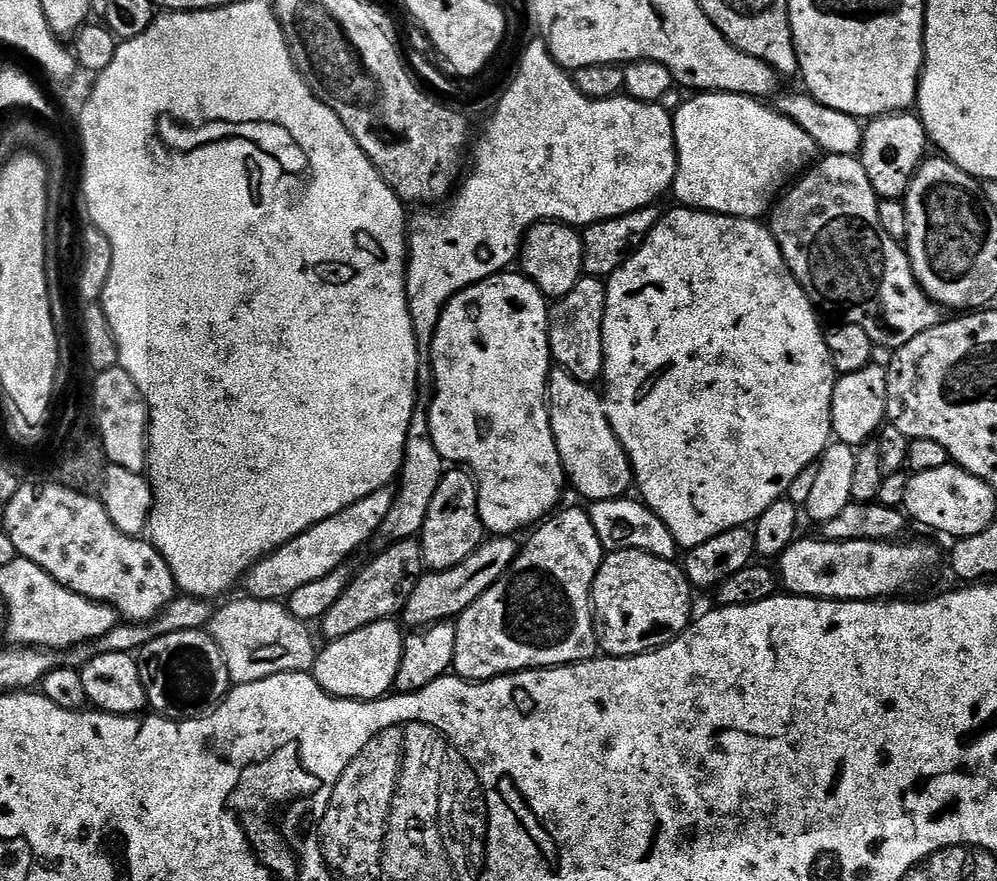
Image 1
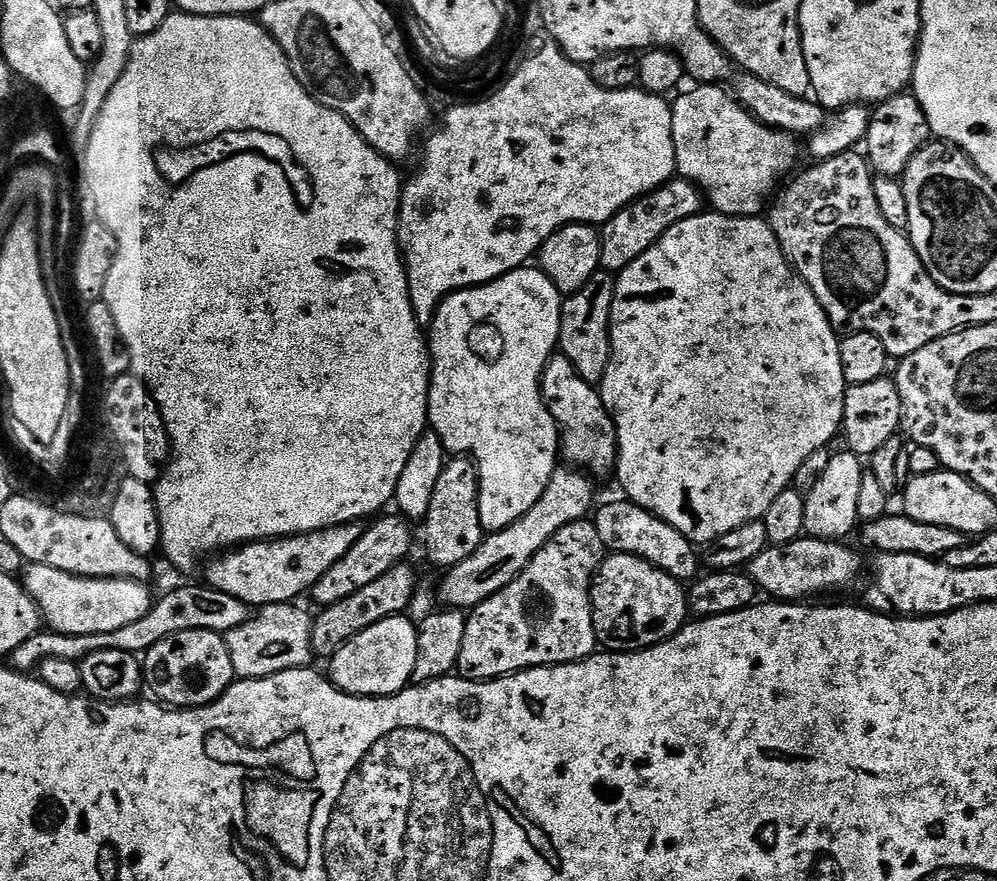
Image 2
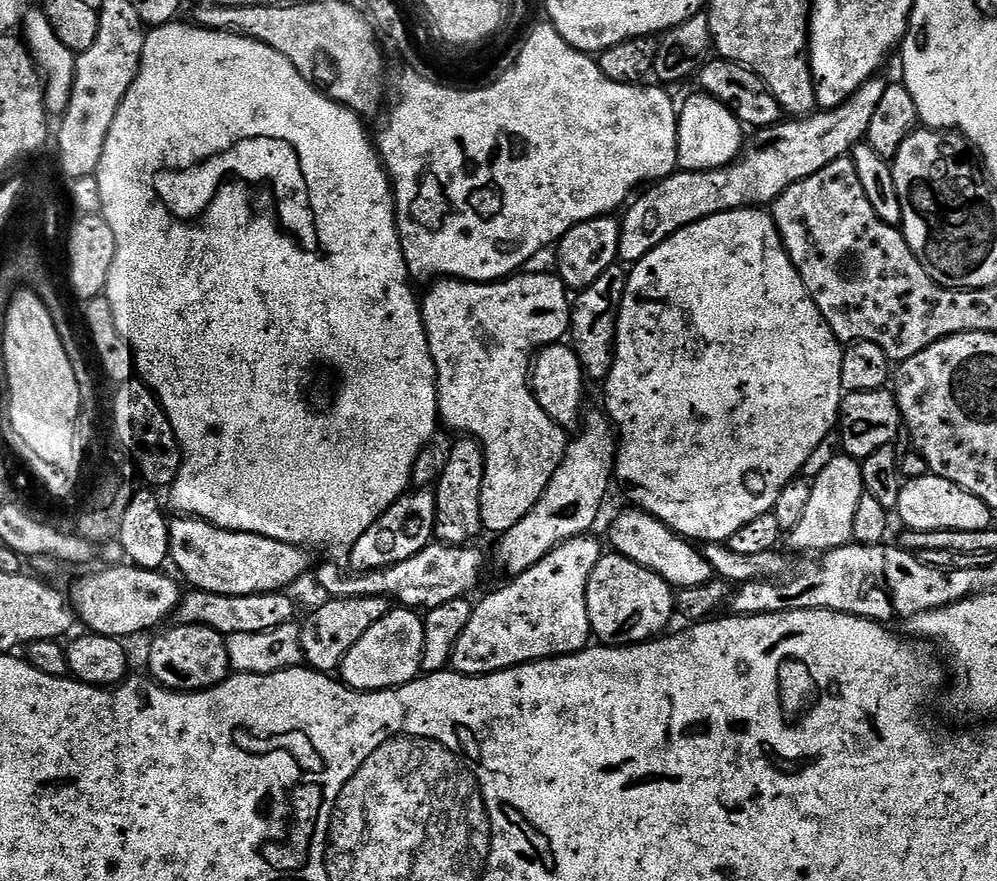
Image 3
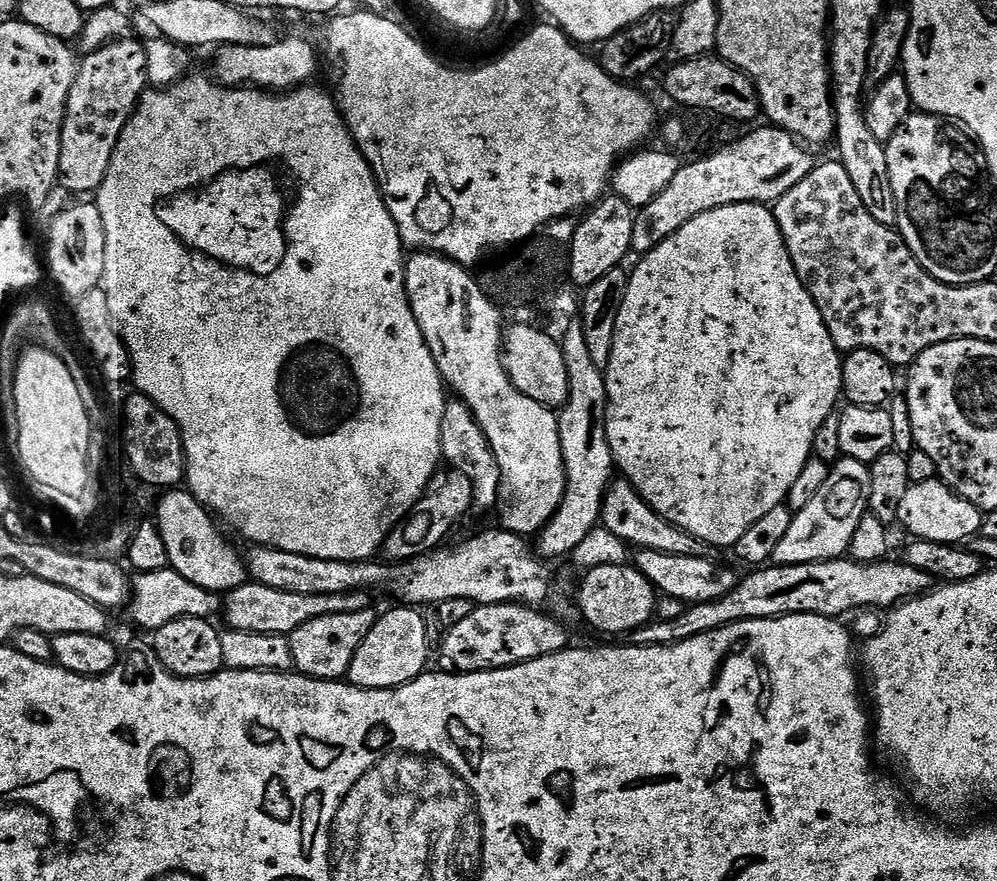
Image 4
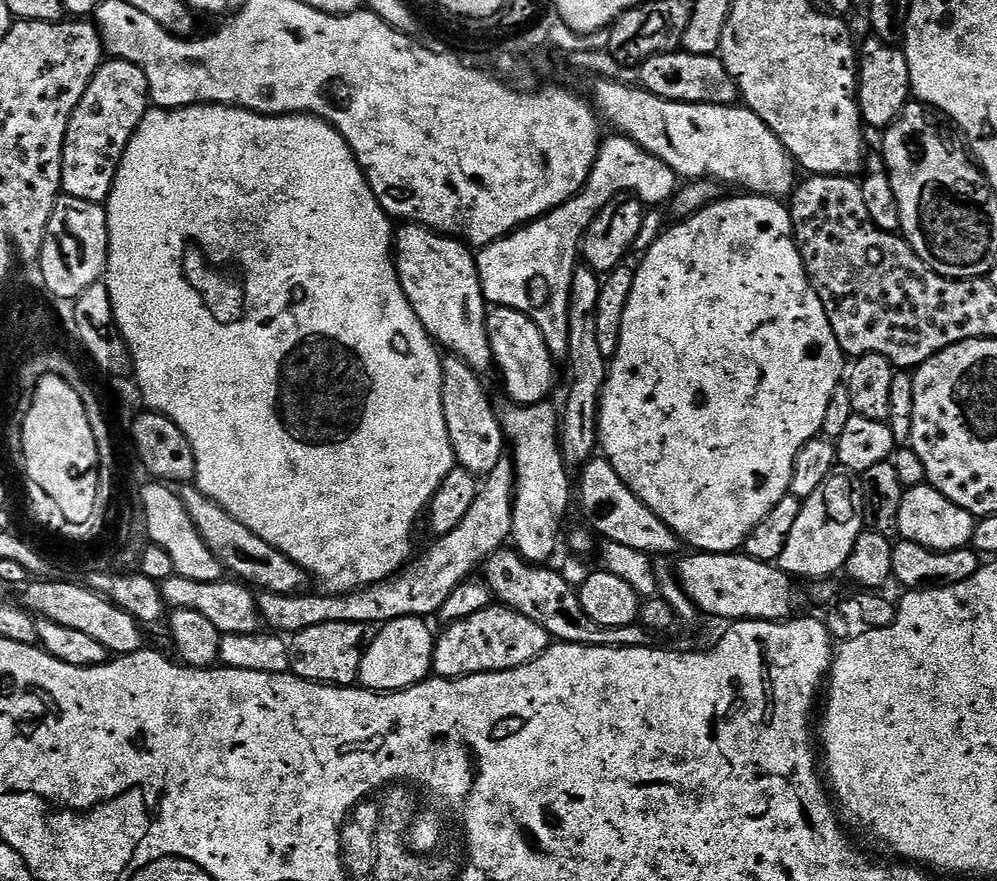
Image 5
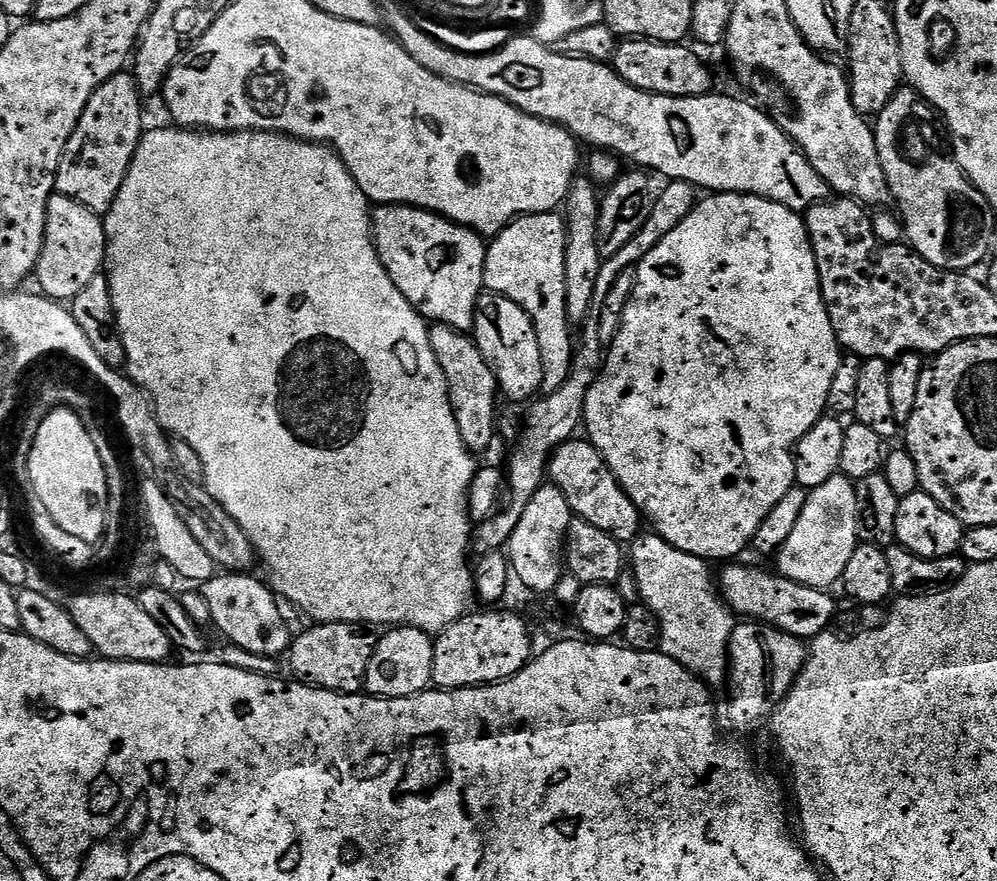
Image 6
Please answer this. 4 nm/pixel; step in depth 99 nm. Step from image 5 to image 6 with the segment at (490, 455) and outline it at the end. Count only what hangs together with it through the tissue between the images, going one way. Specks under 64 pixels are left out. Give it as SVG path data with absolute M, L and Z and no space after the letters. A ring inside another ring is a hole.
M433 323L428 329L428 337L430 350L434 350L434 358L438 358L438 366L442 366L442 374L446 378L450 406L458 422L458 434L462 434L462 442L466 442L471 452L481 454L491 446L496 436L498 385L494 370L490 370L486 358L482 358L482 350L478 350L475 339L469 333Z

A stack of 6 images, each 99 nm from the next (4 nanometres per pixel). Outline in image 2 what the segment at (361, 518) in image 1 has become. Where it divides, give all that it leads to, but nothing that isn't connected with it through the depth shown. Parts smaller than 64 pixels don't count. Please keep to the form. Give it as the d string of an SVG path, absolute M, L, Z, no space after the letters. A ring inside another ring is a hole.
M353 522L336 524L317 532L301 532L242 544L209 559L203 579L207 587L222 590L222 594L230 594L256 610L267 604L286 604L295 601L295 596L303 592L305 595L311 590L318 578L322 578L322 574L326 574L326 570L330 570L330 566L334 566L350 546L354 546L354 542L358 542L361 531L361 525Z

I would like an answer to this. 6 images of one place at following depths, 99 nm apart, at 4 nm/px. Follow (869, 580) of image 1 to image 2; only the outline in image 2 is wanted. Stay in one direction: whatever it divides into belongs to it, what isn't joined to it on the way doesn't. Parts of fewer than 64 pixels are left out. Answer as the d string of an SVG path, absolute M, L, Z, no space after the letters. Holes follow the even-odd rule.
M801 538L799 540L795 540L794 542L790 542L789 544L773 544L767 548L764 548L760 553L758 553L753 560L751 560L746 566L746 571L749 576L751 576L753 582L755 582L757 589L761 593L769 592L769 597L775 598L780 602L800 602L805 598L804 596L816 596L819 592L828 592L831 588L844 588L848 583L851 582L852 579L856 576L856 556L851 552L848 548L843 548L843 543L834 541L834 540L813 540L811 538Z

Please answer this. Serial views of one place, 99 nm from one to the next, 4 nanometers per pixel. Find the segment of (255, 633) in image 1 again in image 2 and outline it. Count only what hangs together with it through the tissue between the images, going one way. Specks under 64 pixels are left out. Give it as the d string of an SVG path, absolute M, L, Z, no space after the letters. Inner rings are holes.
M295 603L267 604L255 614L249 615L248 621L242 626L231 628L226 633L226 641L230 652L230 662L234 666L237 677L245 680L257 680L270 674L278 674L287 668L306 668L313 663L312 622L313 617L307 616Z

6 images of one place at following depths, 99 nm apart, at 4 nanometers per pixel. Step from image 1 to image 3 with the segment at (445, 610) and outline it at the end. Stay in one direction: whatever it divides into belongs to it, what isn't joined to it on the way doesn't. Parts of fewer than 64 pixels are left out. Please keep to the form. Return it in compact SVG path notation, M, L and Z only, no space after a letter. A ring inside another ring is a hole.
M598 417L589 418L584 433L574 437L565 447L560 465L554 470L542 498L538 498L530 514L499 537L496 564L505 572L505 577L521 576L562 542L593 531L591 528L600 516L608 483L614 480L614 440L608 437L609 429L605 428L600 425Z

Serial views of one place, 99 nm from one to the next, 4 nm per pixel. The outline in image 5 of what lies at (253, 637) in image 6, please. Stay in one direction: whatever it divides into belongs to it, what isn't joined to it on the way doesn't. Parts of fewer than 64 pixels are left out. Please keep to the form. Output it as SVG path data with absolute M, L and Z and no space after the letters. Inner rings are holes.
M173 575L160 584L160 593L169 609L195 610L202 614L225 636L251 636L262 628L258 596L251 587L232 578L221 578L214 582L194 582L190 578Z

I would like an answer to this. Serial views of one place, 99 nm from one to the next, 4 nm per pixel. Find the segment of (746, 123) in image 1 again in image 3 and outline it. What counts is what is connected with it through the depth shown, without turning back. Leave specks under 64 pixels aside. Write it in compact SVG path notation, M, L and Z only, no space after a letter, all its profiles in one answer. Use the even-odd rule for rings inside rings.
M694 92L684 104L681 103L676 121L676 163L681 171L706 172L710 169L724 168L741 153L744 145L743 125L724 104L708 93Z

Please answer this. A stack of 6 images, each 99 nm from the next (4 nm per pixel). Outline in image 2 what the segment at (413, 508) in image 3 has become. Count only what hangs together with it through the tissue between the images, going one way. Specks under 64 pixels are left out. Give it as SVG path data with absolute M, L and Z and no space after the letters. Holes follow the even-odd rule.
M381 515L373 519L369 523L373 524L361 531L358 542L354 542L354 546L350 546L350 550L346 550L346 554L342 554L342 558L338 558L338 562L334 562L334 566L330 566L330 570L326 570L322 578L318 578L318 582L310 590L310 597L312 596L316 606L342 602L342 598L348 598L350 594L362 590L362 586L368 586L370 582L374 582L374 578L380 578L386 570L390 570L407 557L404 555L412 548L413 525L404 516L393 515Z

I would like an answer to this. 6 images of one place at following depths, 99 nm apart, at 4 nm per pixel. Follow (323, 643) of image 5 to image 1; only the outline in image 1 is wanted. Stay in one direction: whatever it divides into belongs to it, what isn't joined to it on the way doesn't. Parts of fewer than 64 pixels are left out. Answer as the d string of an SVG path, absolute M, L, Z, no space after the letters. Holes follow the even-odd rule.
M413 538L392 543L384 551L377 551L372 561L361 572L353 575L348 589L326 610L318 628L324 631L325 641L344 638L346 634L354 634L354 630L362 630L379 620L391 620L403 613L406 602L414 590L414 586L425 575L424 551L420 549L419 539Z

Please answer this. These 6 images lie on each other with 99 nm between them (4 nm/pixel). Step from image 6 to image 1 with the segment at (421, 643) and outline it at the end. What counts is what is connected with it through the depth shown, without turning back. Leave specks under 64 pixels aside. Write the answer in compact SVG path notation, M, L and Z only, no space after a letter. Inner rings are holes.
M395 619L379 620L362 630L354 630L354 634L346 634L344 638L327 641L316 653L316 664L311 675L332 696L340 696L343 700L378 700L393 691L398 674L398 666L404 653L405 633L400 632L401 625Z

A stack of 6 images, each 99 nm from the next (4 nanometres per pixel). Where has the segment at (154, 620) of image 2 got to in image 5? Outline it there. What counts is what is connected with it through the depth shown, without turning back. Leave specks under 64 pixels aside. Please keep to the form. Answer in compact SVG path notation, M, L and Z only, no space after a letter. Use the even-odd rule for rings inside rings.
M505 454L483 477L476 489L474 506L466 510L466 518L462 518L462 522L458 522L458 526L454 526L450 534L439 537L435 541L437 544L425 556L417 555L392 579L343 594L283 596L273 592L260 592L258 603L261 621L267 627L269 624L273 633L295 634L310 626L322 626L326 622L362 622L383 626L407 616L435 617L446 598L454 594L456 587L465 583L476 567L477 571L495 552L499 552L511 541L515 501L516 466L511 455Z

